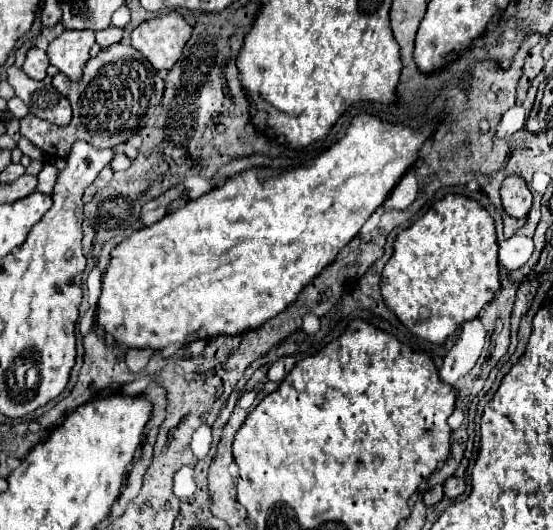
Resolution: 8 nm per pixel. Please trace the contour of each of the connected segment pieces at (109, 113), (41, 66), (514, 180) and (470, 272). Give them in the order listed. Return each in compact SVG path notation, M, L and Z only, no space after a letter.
M113 44L101 50L95 58L91 58L83 68L81 80L73 82L65 74L57 74L53 78L53 86L71 102L73 118L69 126L57 126L45 120L39 120L31 114L19 120L21 134L27 136L37 148L41 148L47 156L67 158L75 140L85 140L93 148L113 148L123 144L129 136L145 128L141 124L141 116L149 110L157 108L163 96L163 80L157 70L139 54L133 46Z
M37 46L35 48L29 48L27 54L25 54L25 62L23 62L23 72L33 78L33 80L43 80L45 78L45 70L49 66L49 60L47 60L47 54L45 50L39 50Z
M509 176L503 180L503 186L499 190L503 210L513 218L527 218L531 210L531 192L521 176Z
M447 194L413 226L401 230L393 244L393 256L381 272L381 298L385 306L411 334L433 344L443 344L459 326L467 320L475 320L483 306L495 298L499 286L495 222L481 204L459 194Z

